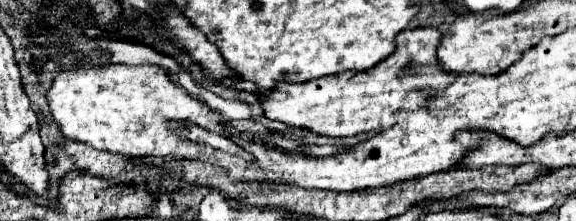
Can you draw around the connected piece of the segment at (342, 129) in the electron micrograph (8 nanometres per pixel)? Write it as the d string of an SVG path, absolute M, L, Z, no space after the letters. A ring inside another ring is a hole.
M435 27L407 29L397 35L397 49L373 69L361 73L341 73L309 83L275 83L267 93L259 93L263 115L281 121L287 127L311 129L327 137L351 137L365 131L381 131L393 125L395 111L409 91L445 89L457 75L441 71L437 63L437 45L441 33Z

